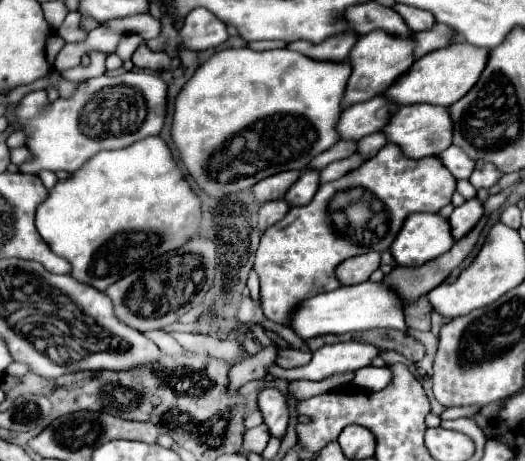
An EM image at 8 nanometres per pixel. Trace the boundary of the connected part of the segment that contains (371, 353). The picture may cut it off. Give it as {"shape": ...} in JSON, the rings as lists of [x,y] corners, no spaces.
{"shape":[[[345,342],[345,344],[331,344],[323,346],[313,352],[313,360],[307,366],[283,370],[277,364],[269,366],[269,374],[277,378],[289,380],[323,380],[333,374],[353,372],[363,366],[369,366],[379,356],[379,350],[371,344],[361,342]]]}

